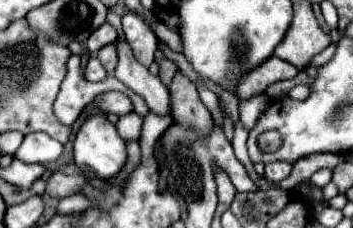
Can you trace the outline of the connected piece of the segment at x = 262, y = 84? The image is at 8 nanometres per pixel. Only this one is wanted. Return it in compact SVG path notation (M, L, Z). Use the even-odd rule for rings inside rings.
M269 57L263 65L255 67L251 73L247 73L243 77L243 81L239 83L237 87L237 97L241 101L245 99L251 99L255 95L261 95L265 93L265 89L277 81L283 81L283 79L293 79L299 71L291 65L291 63L285 63L283 59L279 57Z

